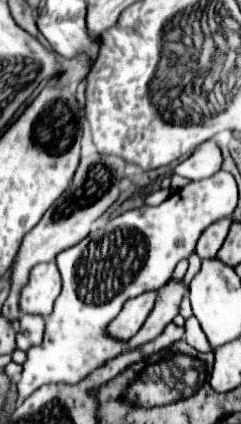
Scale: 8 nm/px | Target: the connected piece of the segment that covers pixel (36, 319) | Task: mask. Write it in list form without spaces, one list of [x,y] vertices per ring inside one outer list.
[[[22,315],[20,317],[20,331],[16,335],[16,345],[22,351],[28,351],[34,345],[42,343],[44,333],[44,319],[40,315]]]

